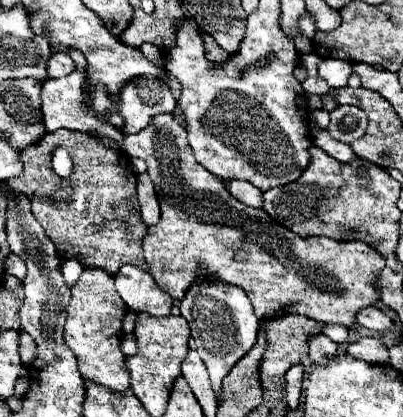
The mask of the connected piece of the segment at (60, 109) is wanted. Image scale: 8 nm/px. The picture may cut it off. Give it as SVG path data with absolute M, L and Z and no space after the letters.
M70 49L68 53L71 58L74 58L74 62L78 64L78 70L72 72L70 76L60 78L60 80L46 80L42 84L42 122L46 126L46 132L54 132L54 130L60 130L60 128L80 130L80 132L88 132L88 134L100 138L110 148L120 148L124 134L118 128L114 128L112 124L100 122L94 116L90 116L90 114L84 112L84 102L86 100L84 100L82 86L86 82L85 69L87 62L84 55L78 50Z

